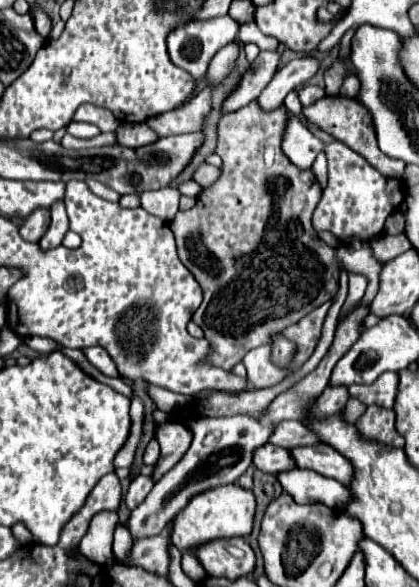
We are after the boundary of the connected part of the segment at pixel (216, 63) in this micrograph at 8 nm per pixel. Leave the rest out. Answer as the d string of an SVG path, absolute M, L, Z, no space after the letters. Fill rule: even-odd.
M230 43L228 47L224 47L222 51L216 53L216 57L212 59L210 67L208 67L208 73L206 73L206 83L216 83L216 81L222 81L230 69L234 67L236 63L236 57L238 57L238 45L236 43Z

